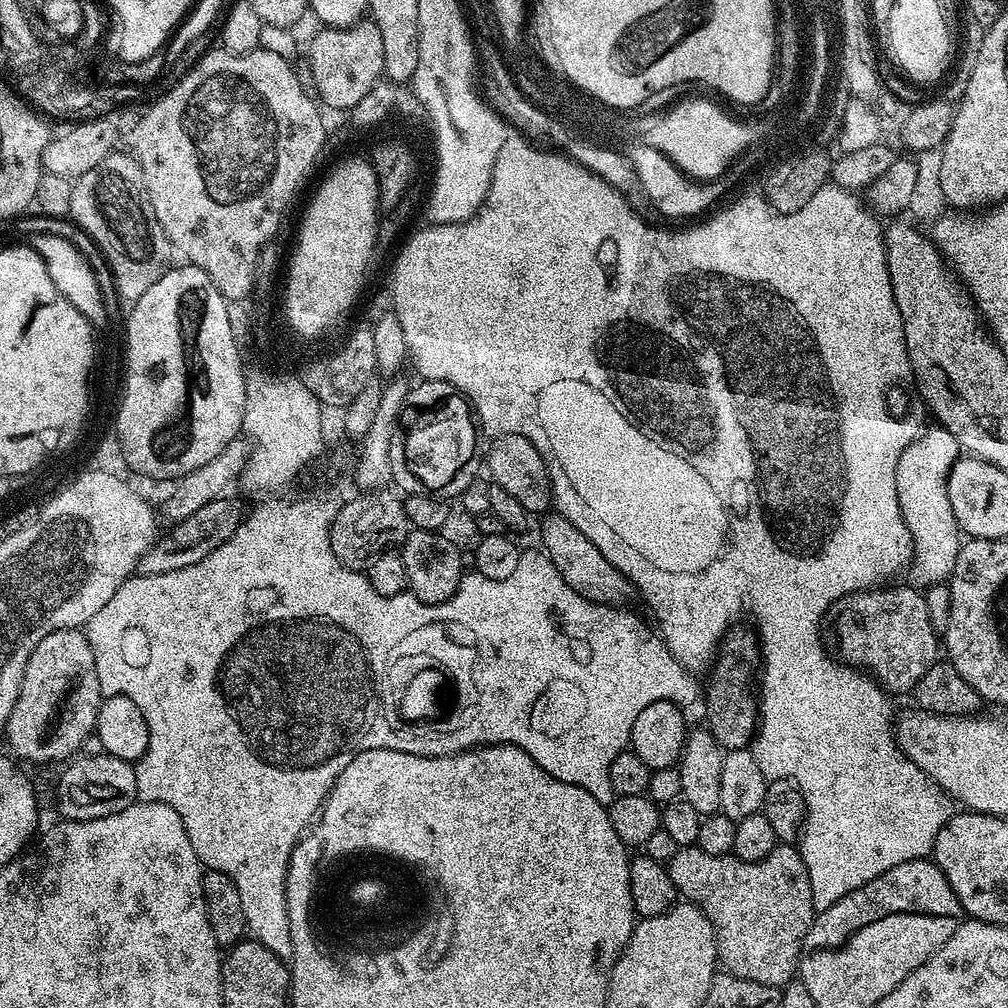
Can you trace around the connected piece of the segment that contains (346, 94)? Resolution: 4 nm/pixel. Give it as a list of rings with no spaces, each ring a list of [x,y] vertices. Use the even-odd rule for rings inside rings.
[[[361,18],[349,28],[319,29],[321,32],[308,48],[308,68],[312,71],[311,87],[325,109],[351,110],[362,102],[364,95],[384,76],[382,33],[370,18]]]

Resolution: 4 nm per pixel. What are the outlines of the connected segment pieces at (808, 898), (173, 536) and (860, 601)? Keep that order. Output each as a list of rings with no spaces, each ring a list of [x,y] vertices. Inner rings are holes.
[[[783,842],[777,843],[776,849],[770,854],[766,854],[766,858],[762,858],[758,862],[742,862],[737,856],[711,856],[706,854],[702,849],[695,846],[680,846],[677,847],[676,853],[672,860],[666,864],[670,878],[674,882],[677,893],[685,901],[697,904],[699,908],[704,910],[706,918],[710,918],[712,929],[716,935],[716,954],[719,963],[725,969],[734,971],[735,973],[743,973],[743,977],[752,982],[762,982],[771,988],[783,989],[784,985],[789,984],[797,975],[800,967],[800,951],[802,950],[802,942],[806,938],[806,934],[810,930],[814,919],[814,909],[812,906],[812,891],[810,890],[810,874],[806,874],[806,862],[800,856],[799,847],[786,844]]]
[[[221,498],[207,502],[206,506],[202,506],[202,510],[190,514],[190,518],[186,518],[181,524],[169,527],[152,543],[150,550],[142,554],[136,572],[142,576],[170,574],[170,570],[182,570],[186,566],[194,566],[194,562],[202,562],[206,554],[222,546],[222,542],[226,542],[236,533],[241,520],[246,515],[245,509],[240,509],[238,501],[228,499]]]
[[[884,586],[879,590],[852,592],[832,606],[830,624],[832,620],[832,636],[836,639],[837,653],[835,652],[835,655],[843,663],[867,672],[885,692],[889,694],[911,693],[916,687],[918,678],[922,678],[922,674],[926,674],[926,670],[930,670],[930,666],[937,663],[938,629],[930,622],[924,592],[919,587],[888,587],[892,586]]]

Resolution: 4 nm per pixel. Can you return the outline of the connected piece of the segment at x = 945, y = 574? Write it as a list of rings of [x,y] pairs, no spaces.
[[[932,426],[915,440],[898,458],[896,489],[902,518],[912,535],[912,562],[910,573],[917,585],[931,586],[951,577],[954,562],[960,553],[962,533],[950,510],[948,475],[960,459],[960,443],[944,428]]]

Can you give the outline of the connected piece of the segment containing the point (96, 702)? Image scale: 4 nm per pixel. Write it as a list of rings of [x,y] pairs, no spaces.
[[[79,628],[54,630],[34,646],[26,662],[18,702],[10,710],[3,735],[8,735],[11,751],[21,761],[29,760],[32,764],[71,761],[96,731],[101,699],[94,650],[87,635]]]

